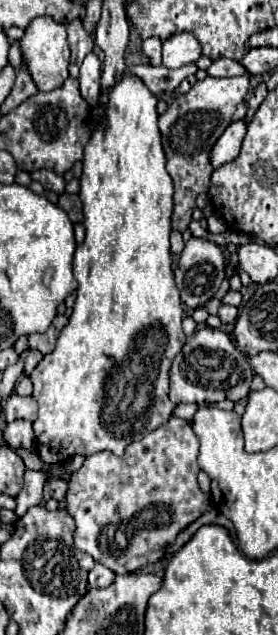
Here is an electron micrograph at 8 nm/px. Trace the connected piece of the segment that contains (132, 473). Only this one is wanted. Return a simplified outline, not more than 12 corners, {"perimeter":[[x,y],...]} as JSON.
{"perimeter":[[169,418],[69,480],[75,546],[115,574],[161,560],[211,498]]}

